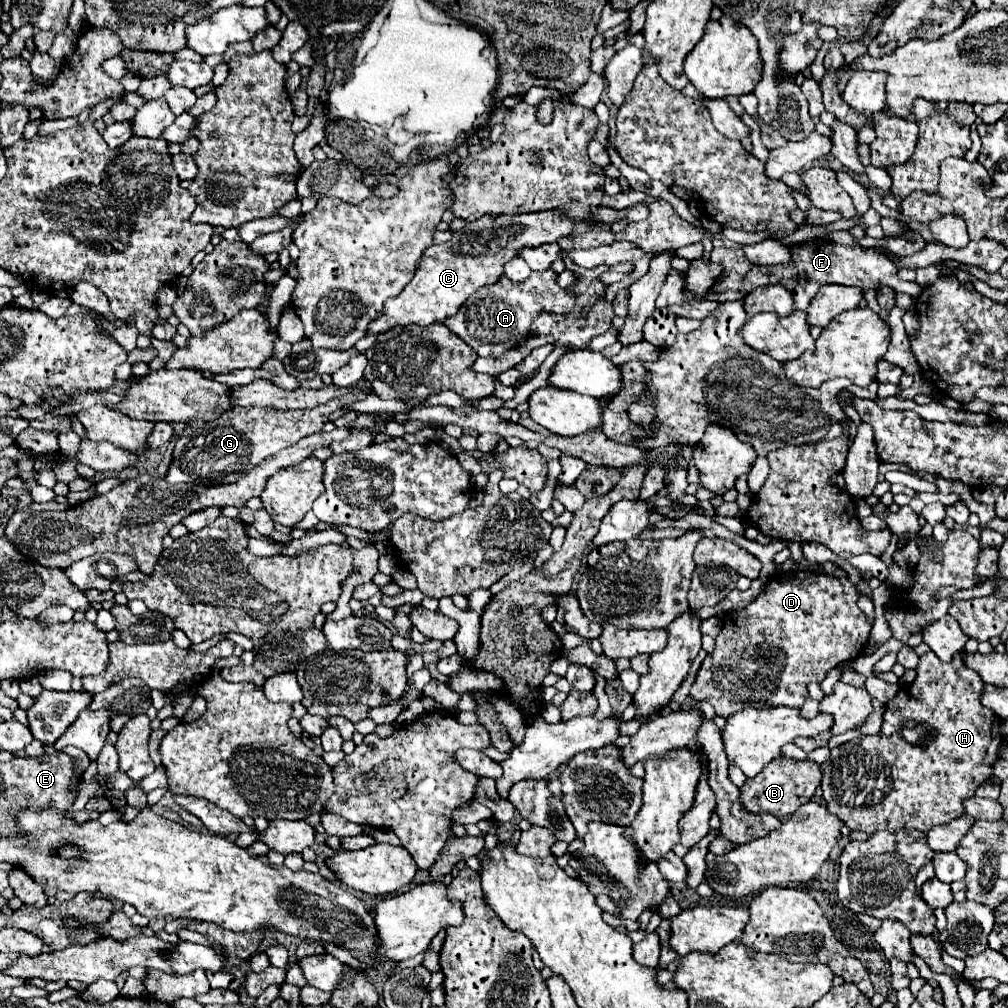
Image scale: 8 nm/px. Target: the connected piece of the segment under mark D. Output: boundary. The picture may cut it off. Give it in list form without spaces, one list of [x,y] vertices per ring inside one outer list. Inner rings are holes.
[[[794,570],[794,572],[778,572],[772,576],[772,580],[766,584],[764,592],[758,594],[758,598],[754,602],[750,602],[746,608],[742,610],[734,610],[734,612],[726,612],[722,616],[722,632],[716,636],[716,648],[712,654],[708,654],[698,670],[698,676],[696,676],[696,682],[694,682],[694,688],[690,690],[690,696],[694,700],[704,700],[708,702],[718,716],[724,716],[724,718],[730,718],[734,712],[742,712],[746,708],[762,708],[762,706],[802,706],[808,698],[808,684],[810,682],[822,682],[824,676],[836,668],[838,664],[842,662],[848,662],[848,660],[854,660],[862,650],[866,647],[870,631],[872,628],[872,622],[862,614],[862,610],[856,606],[860,594],[856,590],[856,586],[846,580],[846,578],[836,578],[836,576],[830,576],[830,574],[824,574],[824,572],[816,572],[816,570]]]

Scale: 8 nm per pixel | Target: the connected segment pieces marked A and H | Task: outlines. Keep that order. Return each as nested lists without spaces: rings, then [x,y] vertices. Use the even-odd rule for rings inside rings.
[[[552,268],[542,272],[532,272],[530,280],[512,282],[510,278],[500,278],[496,284],[476,290],[462,308],[444,320],[444,324],[456,332],[478,356],[502,356],[502,352],[510,352],[510,348],[518,348],[526,336],[532,332],[532,322],[540,316],[540,312],[566,314],[574,304],[578,304],[578,296],[574,292],[566,292],[556,282],[558,272]]]
[[[928,652],[920,656],[916,672],[916,680],[886,702],[884,722],[876,736],[858,736],[832,748],[830,760],[820,766],[826,806],[850,830],[874,834],[880,830],[898,832],[902,828],[914,828],[928,834],[934,826],[962,816],[964,800],[974,798],[976,788],[994,776],[992,764],[1000,758],[1004,740],[998,718],[980,702],[982,678],[962,664],[962,652],[948,664],[938,660],[934,652]]]

